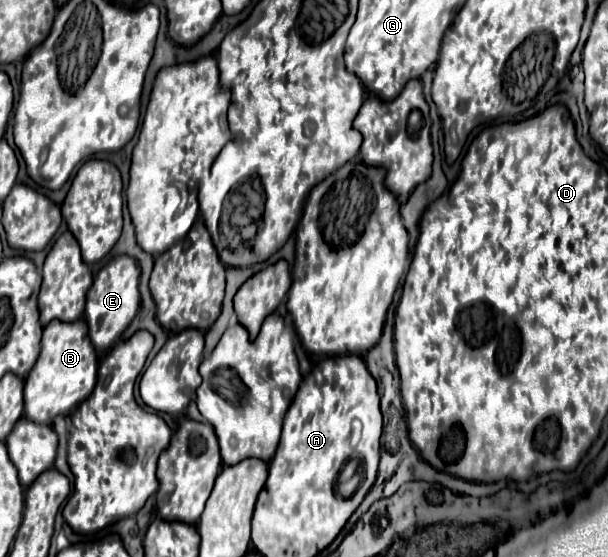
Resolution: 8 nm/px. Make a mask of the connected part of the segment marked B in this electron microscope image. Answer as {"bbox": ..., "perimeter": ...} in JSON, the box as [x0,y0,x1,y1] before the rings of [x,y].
{"bbox":[25,319,97,423],"perimeter":[[[53,319],[43,329],[41,355],[25,377],[25,417],[35,423],[53,423],[57,415],[71,413],[85,401],[97,383],[97,353],[87,335],[83,319],[65,323]]]}

